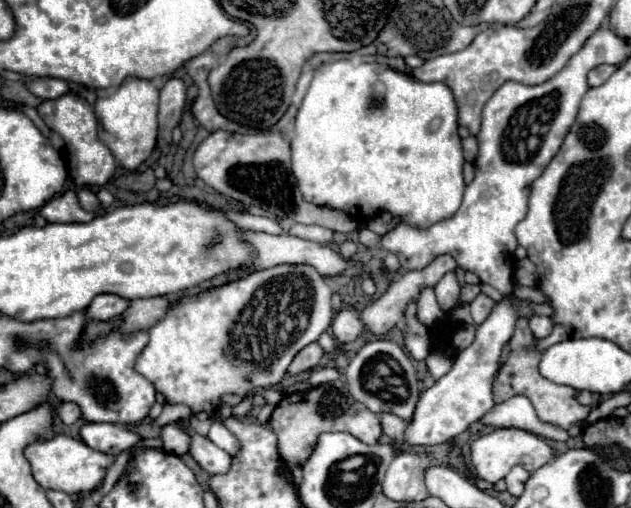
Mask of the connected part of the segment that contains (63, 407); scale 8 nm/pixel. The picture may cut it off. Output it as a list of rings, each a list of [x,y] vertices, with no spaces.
[[[65,402],[55,408],[55,414],[57,414],[57,418],[59,418],[61,422],[65,422],[65,424],[73,424],[75,420],[81,418],[79,406],[77,406],[77,404],[65,404]]]

